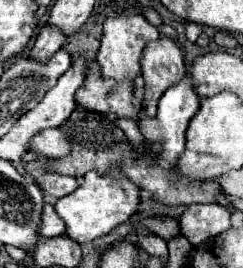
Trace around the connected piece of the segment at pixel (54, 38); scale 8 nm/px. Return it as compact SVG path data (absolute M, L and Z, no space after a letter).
M46 24L46 26L40 28L40 32L38 32L38 36L36 36L36 42L34 42L32 50L30 50L30 56L32 56L34 60L44 62L44 60L50 58L54 52L58 52L64 42L66 42L66 36L64 36L56 26Z

